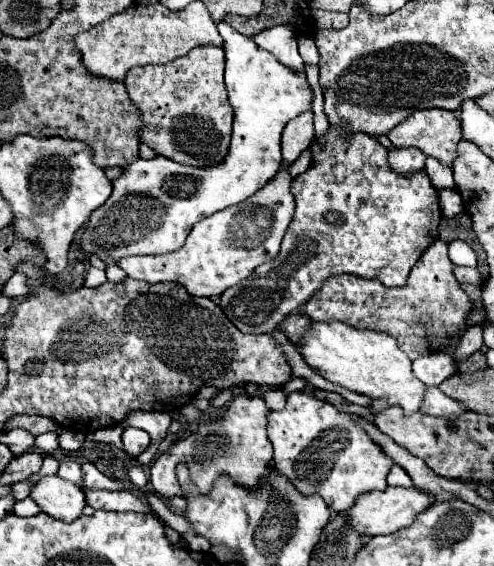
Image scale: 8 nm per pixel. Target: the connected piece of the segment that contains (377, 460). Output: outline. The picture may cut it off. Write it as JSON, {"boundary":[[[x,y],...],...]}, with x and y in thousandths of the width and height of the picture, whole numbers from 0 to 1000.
{"boundary":[[[587,694],[571,726],[543,730],[538,765],[555,790],[555,818],[603,867],[644,871],[672,903],[700,903],[725,875],[781,867],[785,832],[798,822],[773,793],[749,779],[741,761],[713,737],[676,726],[680,719],[615,694]]]}

